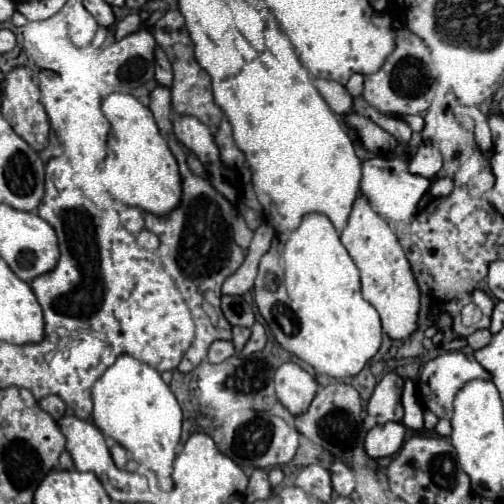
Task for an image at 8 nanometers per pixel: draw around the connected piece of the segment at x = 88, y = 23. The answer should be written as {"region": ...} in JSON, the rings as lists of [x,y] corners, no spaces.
{"region":[[[78,2],[74,4],[70,10],[68,10],[68,34],[70,34],[70,40],[76,44],[76,46],[88,46],[92,42],[92,36],[96,34],[98,30],[98,24],[94,20],[94,16]]]}

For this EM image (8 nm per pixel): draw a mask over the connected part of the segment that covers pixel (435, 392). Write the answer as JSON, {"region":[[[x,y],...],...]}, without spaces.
{"region":[[[446,352],[446,354],[440,354],[432,360],[426,362],[426,366],[422,368],[422,374],[420,374],[420,380],[418,380],[418,394],[420,394],[420,402],[426,410],[434,412],[438,418],[452,418],[452,402],[454,402],[454,396],[458,394],[458,390],[476,380],[476,378],[484,378],[484,380],[490,380],[492,376],[476,362],[476,358],[470,354],[470,352]]]}

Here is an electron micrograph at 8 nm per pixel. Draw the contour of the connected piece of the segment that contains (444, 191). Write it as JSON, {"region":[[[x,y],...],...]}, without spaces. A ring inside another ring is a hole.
{"region":[[[438,178],[438,180],[432,184],[430,194],[432,194],[432,196],[448,196],[448,194],[452,192],[452,188],[454,188],[452,178]]]}

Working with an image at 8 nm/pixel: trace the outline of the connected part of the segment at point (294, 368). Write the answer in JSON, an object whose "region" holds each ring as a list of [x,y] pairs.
{"region":[[[286,362],[276,370],[274,384],[276,384],[276,396],[280,404],[292,416],[304,414],[304,410],[308,410],[318,390],[314,376],[310,376],[306,370],[302,370],[294,362]]]}

